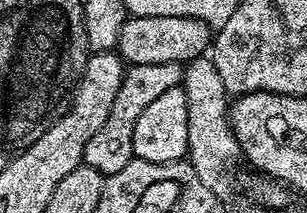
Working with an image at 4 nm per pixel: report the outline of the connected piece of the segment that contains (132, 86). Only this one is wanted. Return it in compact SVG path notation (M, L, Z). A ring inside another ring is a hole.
M179 61L170 63L146 63L145 65L128 65L124 74L124 82L114 99L114 107L110 107L110 115L106 123L98 131L94 131L94 139L86 143L83 164L94 167L94 171L103 173L105 177L122 173L134 160L134 123L138 123L138 115L162 95L170 87L180 85L184 77L185 66Z

